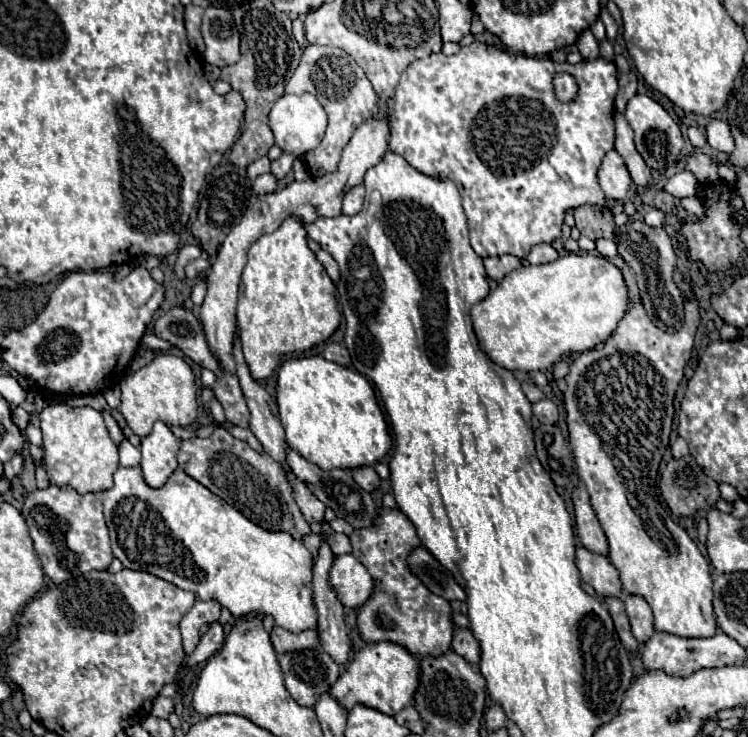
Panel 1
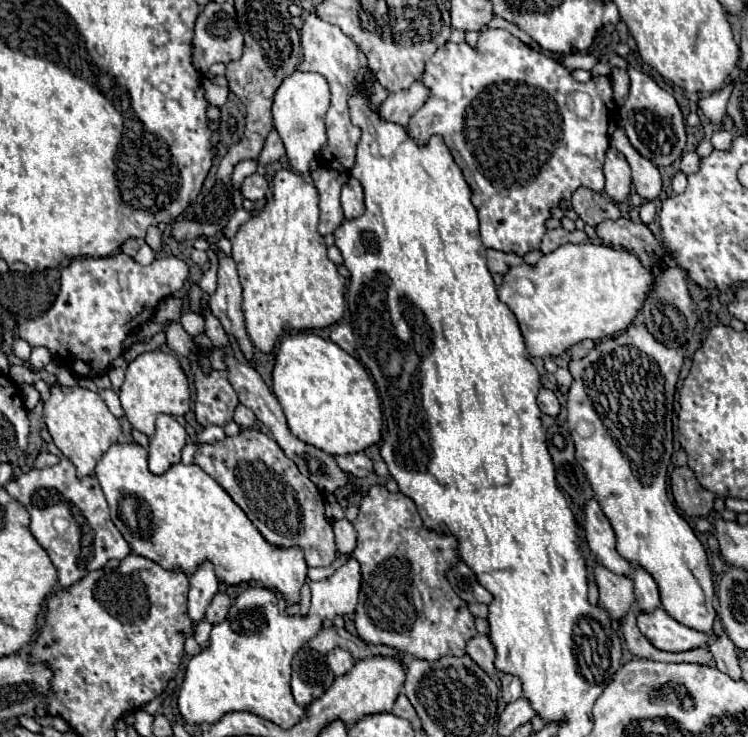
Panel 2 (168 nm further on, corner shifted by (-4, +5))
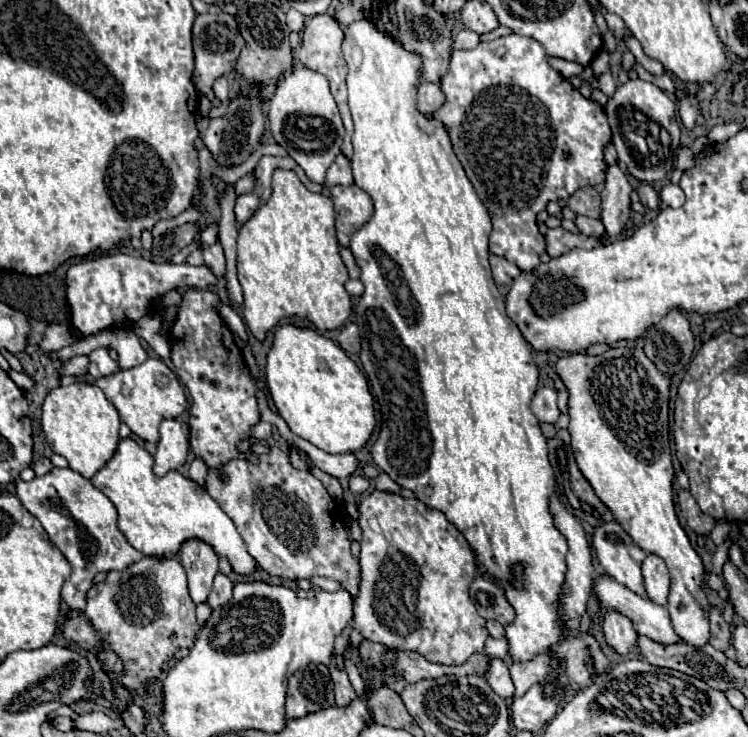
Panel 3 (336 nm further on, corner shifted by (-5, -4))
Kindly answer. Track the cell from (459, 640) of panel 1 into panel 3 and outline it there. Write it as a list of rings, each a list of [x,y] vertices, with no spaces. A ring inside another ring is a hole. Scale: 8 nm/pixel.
[[[492,658],[490,668],[484,676],[490,684],[490,688],[500,696],[500,698],[512,698],[514,696],[514,684],[508,672],[508,666],[500,658]]]

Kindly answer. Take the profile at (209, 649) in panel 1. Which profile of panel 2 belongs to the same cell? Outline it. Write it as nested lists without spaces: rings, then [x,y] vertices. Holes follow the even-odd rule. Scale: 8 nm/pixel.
[[[217,593],[217,595],[213,597],[209,609],[207,609],[207,621],[209,621],[211,625],[217,625],[217,623],[225,621],[225,617],[227,617],[227,613],[229,613],[229,607],[231,607],[229,597],[227,597],[225,593]]]

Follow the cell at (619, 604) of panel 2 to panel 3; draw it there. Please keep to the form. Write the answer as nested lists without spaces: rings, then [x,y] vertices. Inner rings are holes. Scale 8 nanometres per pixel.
[[[610,612],[604,616],[602,632],[604,632],[606,644],[620,656],[632,654],[634,648],[638,646],[638,634],[632,622],[618,612]]]

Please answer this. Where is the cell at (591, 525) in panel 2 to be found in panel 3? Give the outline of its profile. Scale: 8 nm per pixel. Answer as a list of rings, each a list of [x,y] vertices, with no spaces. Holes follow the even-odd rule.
[[[610,522],[610,524],[598,526],[594,530],[592,540],[606,574],[610,574],[616,582],[628,586],[638,596],[646,598],[644,578],[640,570],[640,564],[646,558],[646,552],[632,542],[626,530],[618,522]]]

